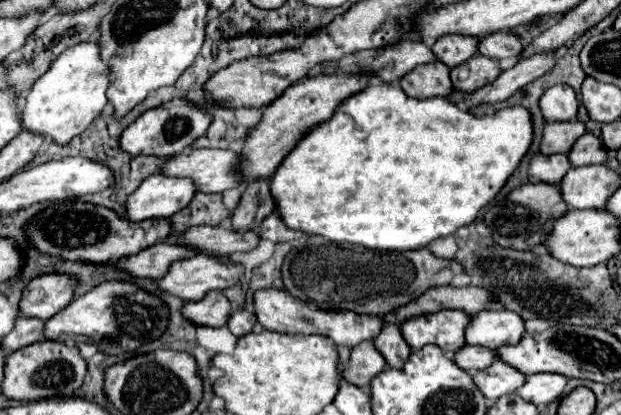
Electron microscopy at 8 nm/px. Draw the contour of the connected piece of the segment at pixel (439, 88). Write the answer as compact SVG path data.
M440 61L426 63L420 67L414 67L408 75L404 75L398 81L398 85L408 97L416 97L416 99L446 97L454 91L448 73L450 69Z

